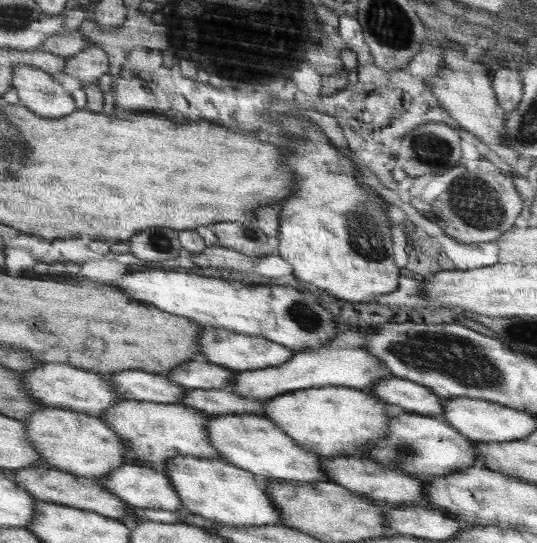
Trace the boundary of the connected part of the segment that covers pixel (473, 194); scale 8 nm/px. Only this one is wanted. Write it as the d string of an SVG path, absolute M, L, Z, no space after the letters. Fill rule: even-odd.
M485 158L463 159L441 175L422 175L413 179L409 201L423 217L437 223L447 237L464 244L497 241L509 233L521 213L519 193L513 189L511 176L501 172Z

